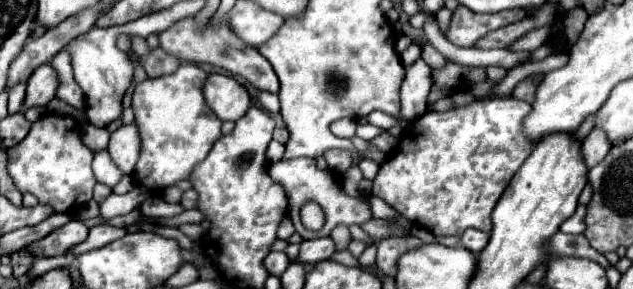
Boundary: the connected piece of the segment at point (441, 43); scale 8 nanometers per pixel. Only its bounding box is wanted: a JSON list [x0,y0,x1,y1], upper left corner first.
[423,22,529,68]

